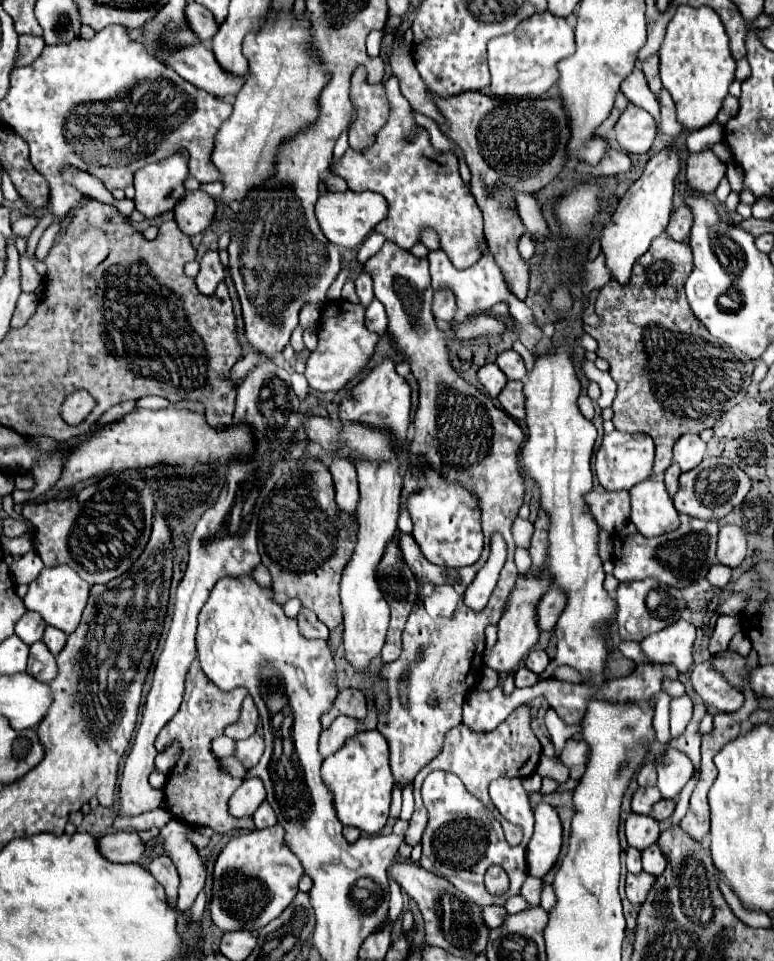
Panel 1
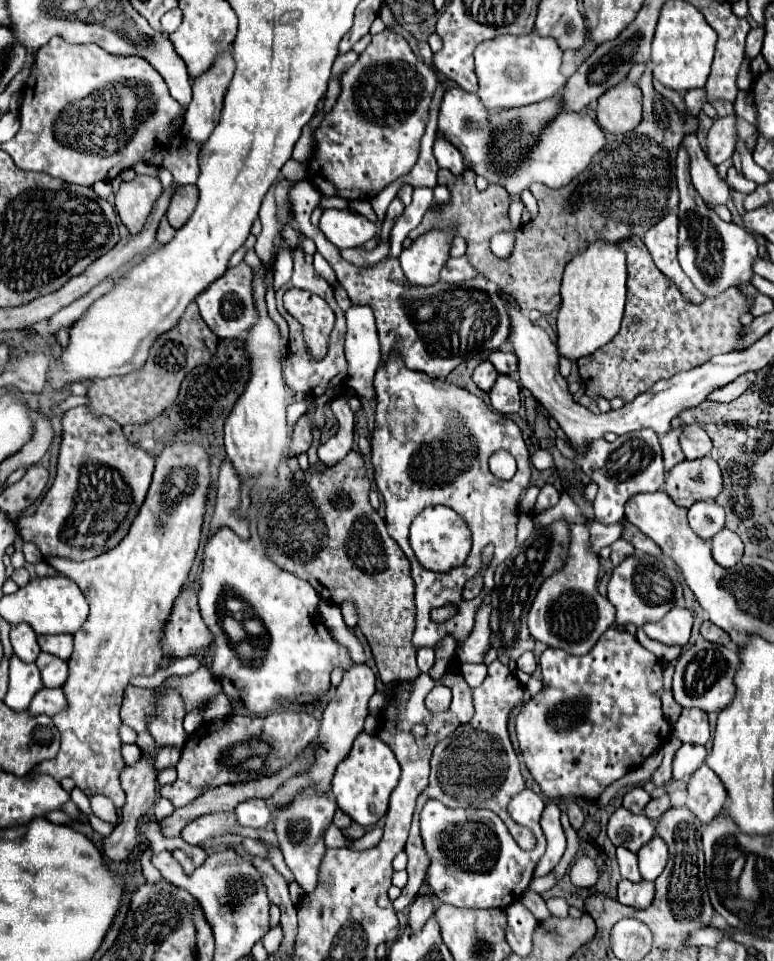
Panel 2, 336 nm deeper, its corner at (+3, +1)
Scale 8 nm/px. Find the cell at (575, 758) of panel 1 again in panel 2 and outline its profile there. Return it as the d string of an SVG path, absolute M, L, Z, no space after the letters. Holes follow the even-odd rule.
M610 627L594 649L582 657L548 647L540 657L540 669L544 687L518 711L516 735L524 763L544 797L598 797L608 785L630 773L632 767L642 765L670 735L670 725L660 707L662 663L638 643L636 635Z

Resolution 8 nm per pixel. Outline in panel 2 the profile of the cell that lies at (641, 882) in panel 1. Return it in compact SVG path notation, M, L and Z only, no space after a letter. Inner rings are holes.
M624 879L618 883L618 897L616 899L622 905L628 905L634 909L644 909L654 899L654 883L650 883L650 881L632 883L632 881Z

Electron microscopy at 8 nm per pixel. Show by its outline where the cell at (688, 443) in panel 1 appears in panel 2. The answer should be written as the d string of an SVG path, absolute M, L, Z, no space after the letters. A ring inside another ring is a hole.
M684 425L682 435L680 435L680 445L682 445L686 459L704 457L712 449L712 441L708 433L704 433L704 429L698 425Z

